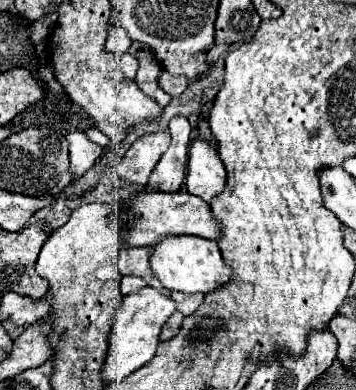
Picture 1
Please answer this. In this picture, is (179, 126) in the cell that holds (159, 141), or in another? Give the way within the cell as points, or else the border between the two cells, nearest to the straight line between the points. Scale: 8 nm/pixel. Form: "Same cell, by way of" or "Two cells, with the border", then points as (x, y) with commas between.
Two cells, with the border (147, 188), (152, 170), (156, 167), (162, 154), (170, 147), (171, 136), (168, 130)

